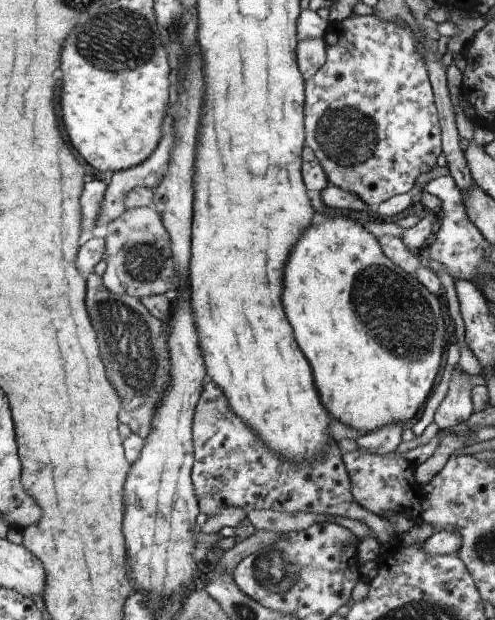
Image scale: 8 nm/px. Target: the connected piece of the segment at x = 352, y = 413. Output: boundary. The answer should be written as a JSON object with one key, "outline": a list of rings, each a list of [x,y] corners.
{"outline":[[[341,216],[327,218],[327,221],[319,225],[312,225],[301,239],[297,241],[297,251],[293,251],[293,259],[289,259],[285,273],[285,313],[289,315],[289,321],[293,323],[293,329],[297,331],[297,343],[301,343],[301,349],[305,355],[309,355],[309,361],[313,363],[315,371],[315,383],[320,391],[321,401],[333,419],[337,419],[347,427],[353,428],[361,435],[365,435],[382,427],[397,424],[404,428],[411,424],[411,419],[419,413],[419,407],[425,406],[431,395],[443,363],[443,351],[445,351],[445,323],[443,323],[443,311],[441,303],[416,274],[405,271],[383,251],[380,240],[355,224],[351,219]]]}

